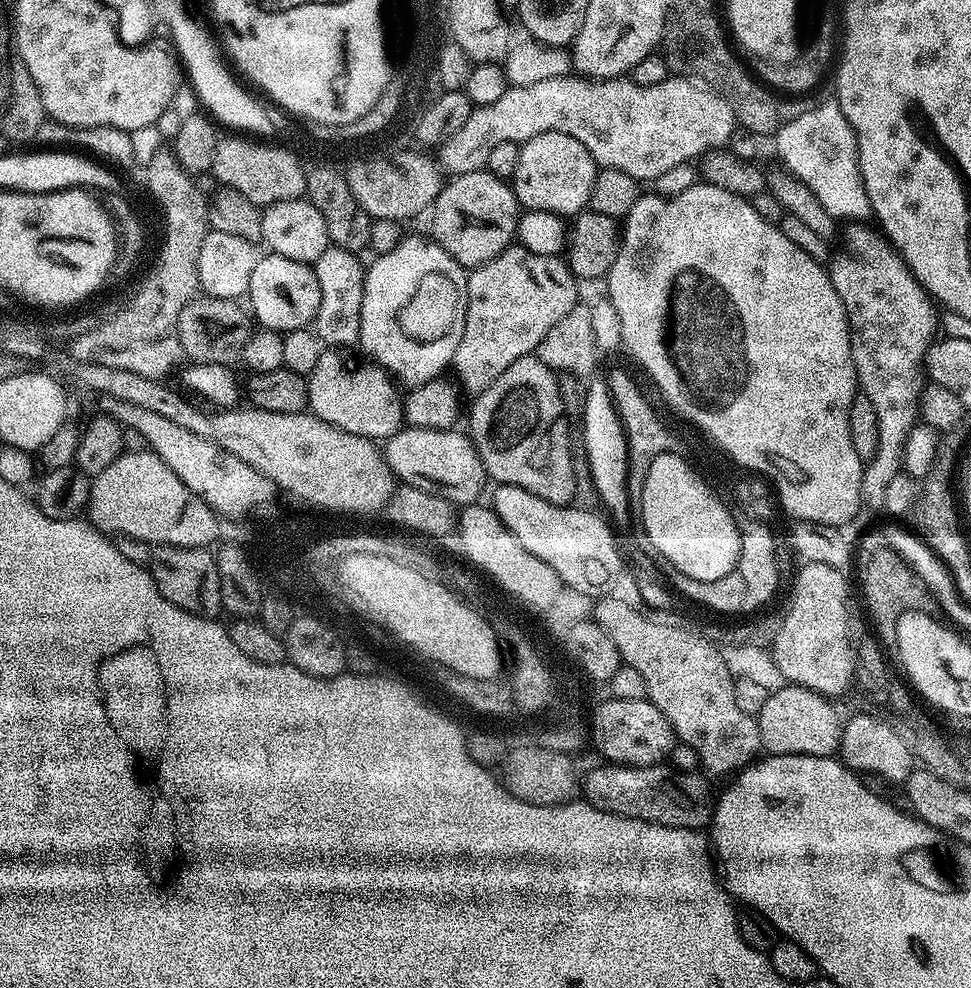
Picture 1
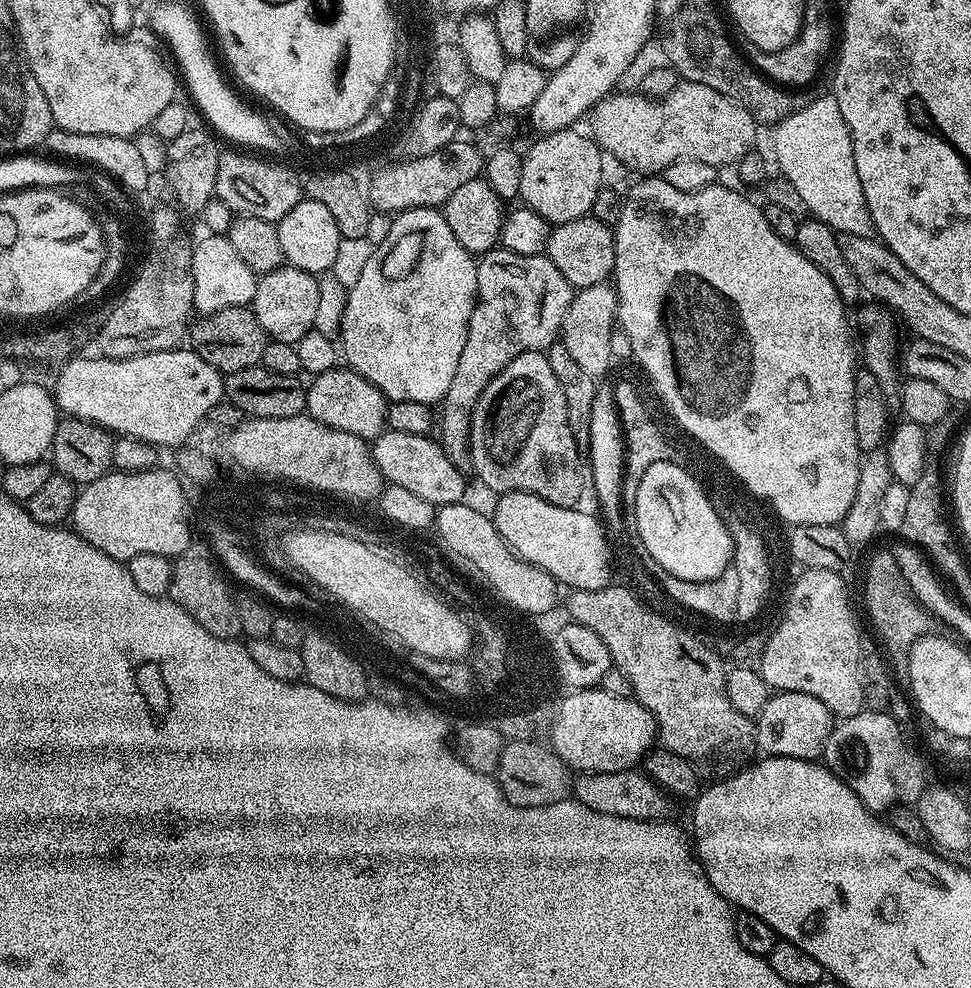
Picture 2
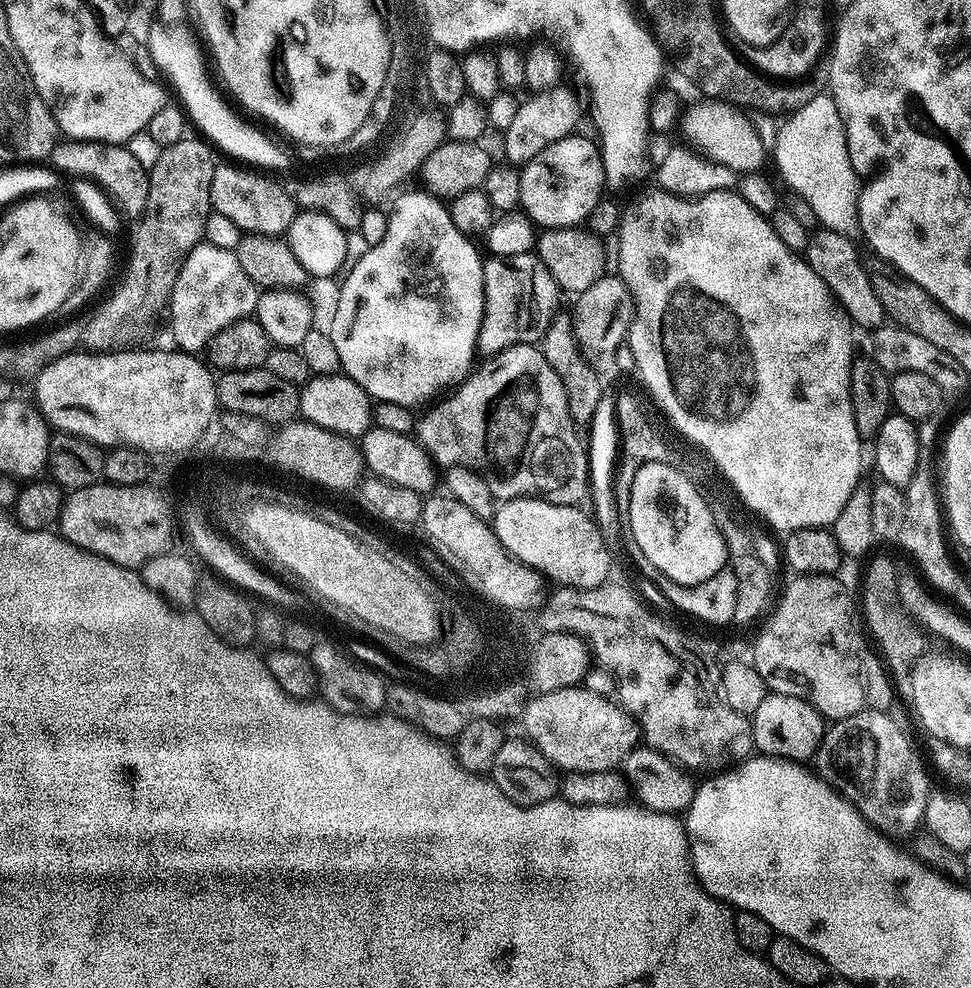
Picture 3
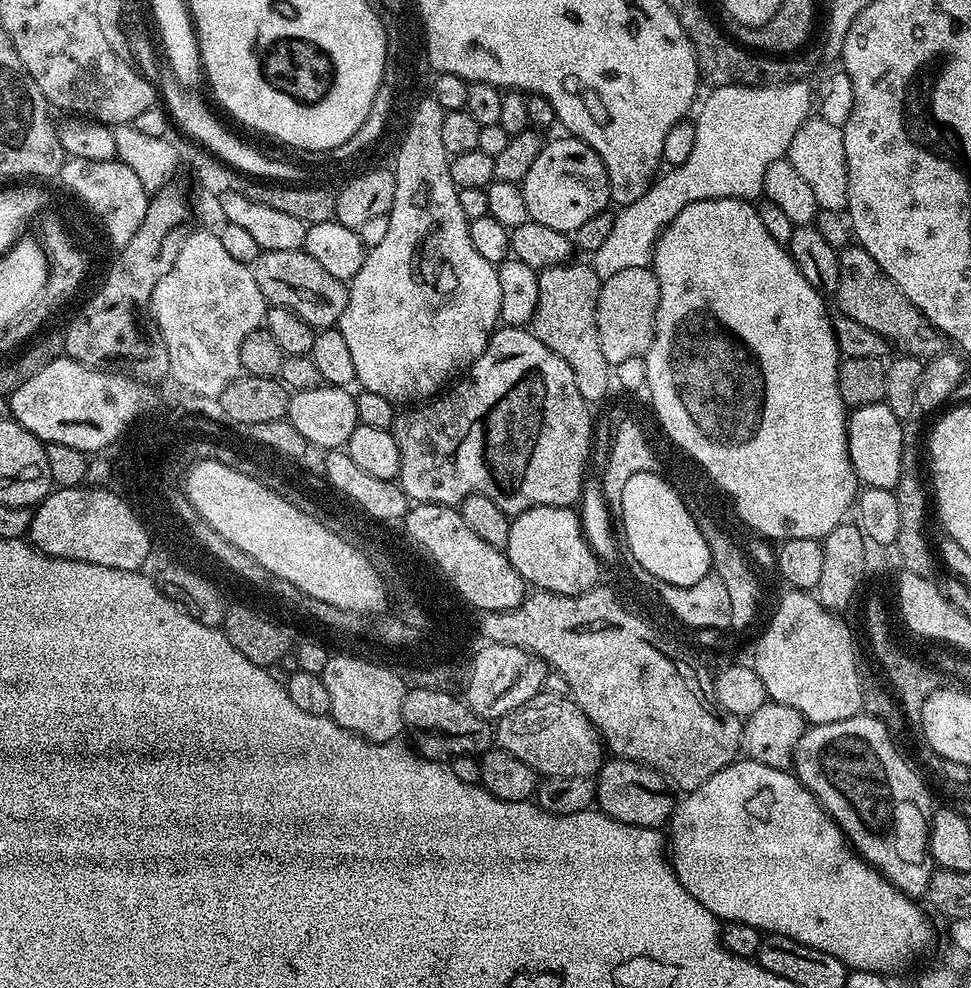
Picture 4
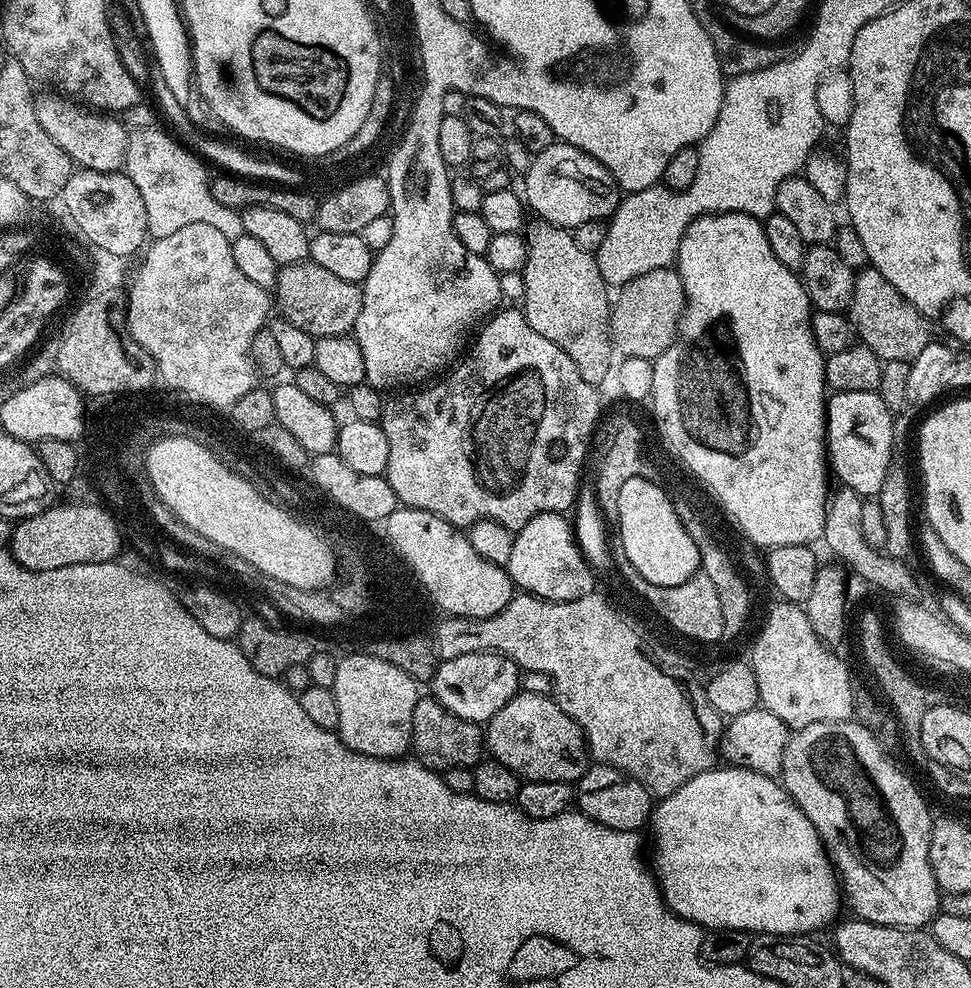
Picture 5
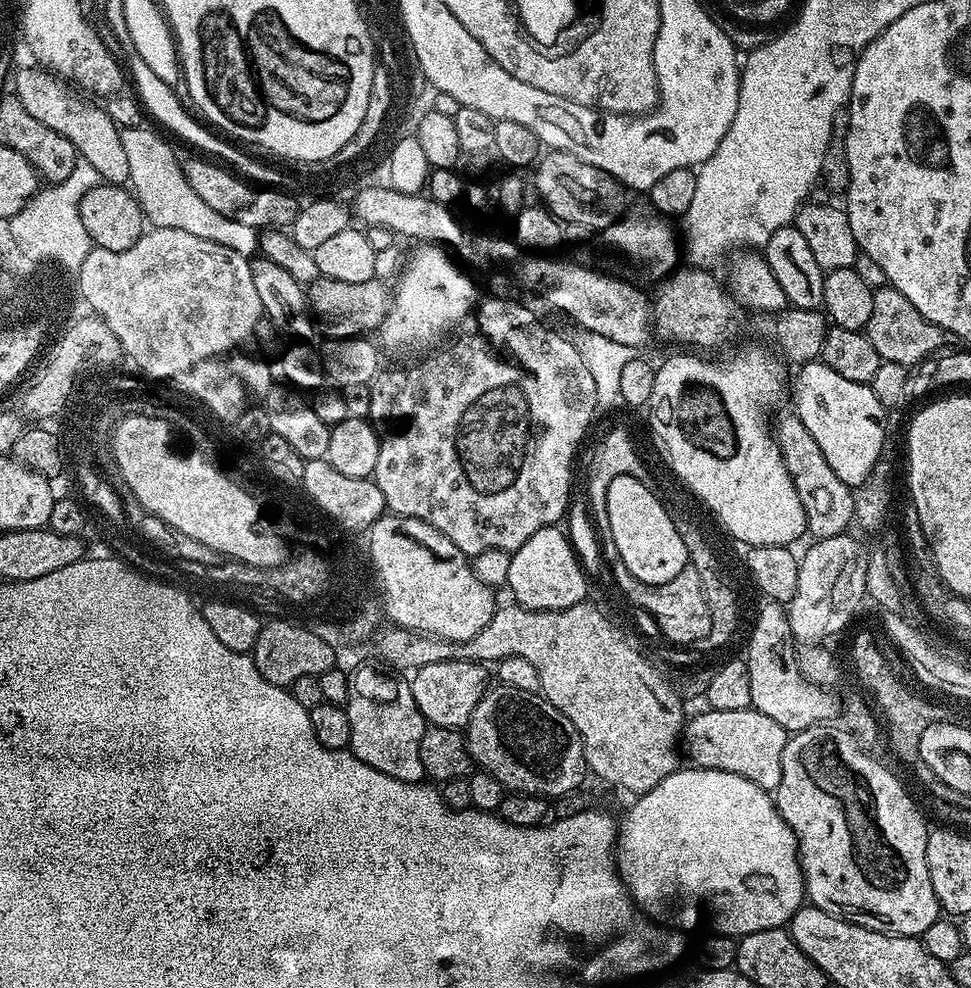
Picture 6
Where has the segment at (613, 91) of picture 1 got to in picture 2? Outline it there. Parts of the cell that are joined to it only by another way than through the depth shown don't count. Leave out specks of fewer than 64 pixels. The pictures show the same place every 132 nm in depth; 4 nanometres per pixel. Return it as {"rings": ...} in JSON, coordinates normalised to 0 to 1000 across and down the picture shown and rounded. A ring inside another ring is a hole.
{"rings":[[[700,83],[694,91],[690,91],[690,95],[679,99],[668,99],[654,92],[637,93],[623,97],[609,111],[609,133],[614,145],[627,159],[630,157],[636,165],[644,166],[651,174],[659,174],[655,176],[683,176],[699,162],[718,162],[734,168],[757,167],[775,149],[774,141],[781,133],[779,121],[767,109],[762,109],[752,99],[739,95],[739,91],[731,91],[731,87]]]}

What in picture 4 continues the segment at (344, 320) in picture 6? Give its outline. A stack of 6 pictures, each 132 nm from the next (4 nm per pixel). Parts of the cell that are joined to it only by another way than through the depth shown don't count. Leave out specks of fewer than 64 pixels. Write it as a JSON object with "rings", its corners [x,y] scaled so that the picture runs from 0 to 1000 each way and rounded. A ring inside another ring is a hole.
{"rings":[[[278,253],[269,257],[257,267],[262,285],[270,294],[273,305],[279,311],[294,312],[311,322],[323,334],[344,332],[349,329],[358,305],[358,287],[336,277],[323,261],[312,253]]]}

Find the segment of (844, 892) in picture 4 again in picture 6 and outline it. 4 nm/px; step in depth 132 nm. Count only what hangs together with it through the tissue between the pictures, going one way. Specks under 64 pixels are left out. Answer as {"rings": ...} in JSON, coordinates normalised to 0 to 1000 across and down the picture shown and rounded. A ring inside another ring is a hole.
{"rings":[[[716,775],[701,776],[694,783],[682,787],[678,796],[668,802],[660,802],[647,818],[643,830],[636,834],[636,857],[634,859],[634,878],[639,881],[639,890],[651,908],[652,915],[662,926],[673,933],[691,937],[696,941],[717,939],[720,935],[729,934],[734,944],[744,947],[763,948],[777,945],[781,941],[807,939],[822,920],[829,918],[830,904],[828,901],[828,883],[824,880],[824,861],[820,858],[820,849],[809,836],[805,824],[799,819],[798,809],[788,799],[777,791],[764,787],[760,783],[752,783],[734,777],[718,777]]]}

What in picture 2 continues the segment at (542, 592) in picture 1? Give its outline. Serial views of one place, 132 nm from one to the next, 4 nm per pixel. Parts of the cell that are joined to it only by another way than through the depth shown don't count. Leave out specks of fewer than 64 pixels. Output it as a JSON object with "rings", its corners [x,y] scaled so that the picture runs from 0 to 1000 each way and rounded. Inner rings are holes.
{"rings":[[[482,508],[473,510],[455,510],[449,516],[450,525],[454,527],[454,537],[465,554],[477,559],[483,567],[489,567],[498,579],[503,580],[508,591],[519,600],[528,611],[535,611],[538,618],[546,621],[557,621],[560,617],[575,610],[573,595],[575,589],[562,577],[550,573],[544,567],[539,567],[522,549],[513,540],[511,527],[506,521],[485,514]]]}

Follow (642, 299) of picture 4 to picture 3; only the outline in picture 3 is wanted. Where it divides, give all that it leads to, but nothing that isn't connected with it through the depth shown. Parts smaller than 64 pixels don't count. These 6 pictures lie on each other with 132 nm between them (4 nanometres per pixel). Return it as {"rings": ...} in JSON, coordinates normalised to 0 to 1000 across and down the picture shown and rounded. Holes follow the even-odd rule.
{"rings":[[[623,277],[608,294],[592,301],[592,336],[601,359],[609,365],[619,383],[626,383],[634,377],[634,356],[647,342],[653,323],[653,303],[646,287],[634,277]]]}

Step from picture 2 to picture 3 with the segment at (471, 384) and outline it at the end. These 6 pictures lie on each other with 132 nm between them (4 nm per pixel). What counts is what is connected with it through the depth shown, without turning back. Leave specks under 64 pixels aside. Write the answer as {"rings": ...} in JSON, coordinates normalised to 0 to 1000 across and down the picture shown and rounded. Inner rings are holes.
{"rings":[[[548,255],[532,259],[504,258],[498,263],[498,326],[494,331],[493,355],[510,358],[530,348],[556,346],[575,317],[577,300],[578,291],[571,285],[566,273],[562,273],[555,259]]]}

